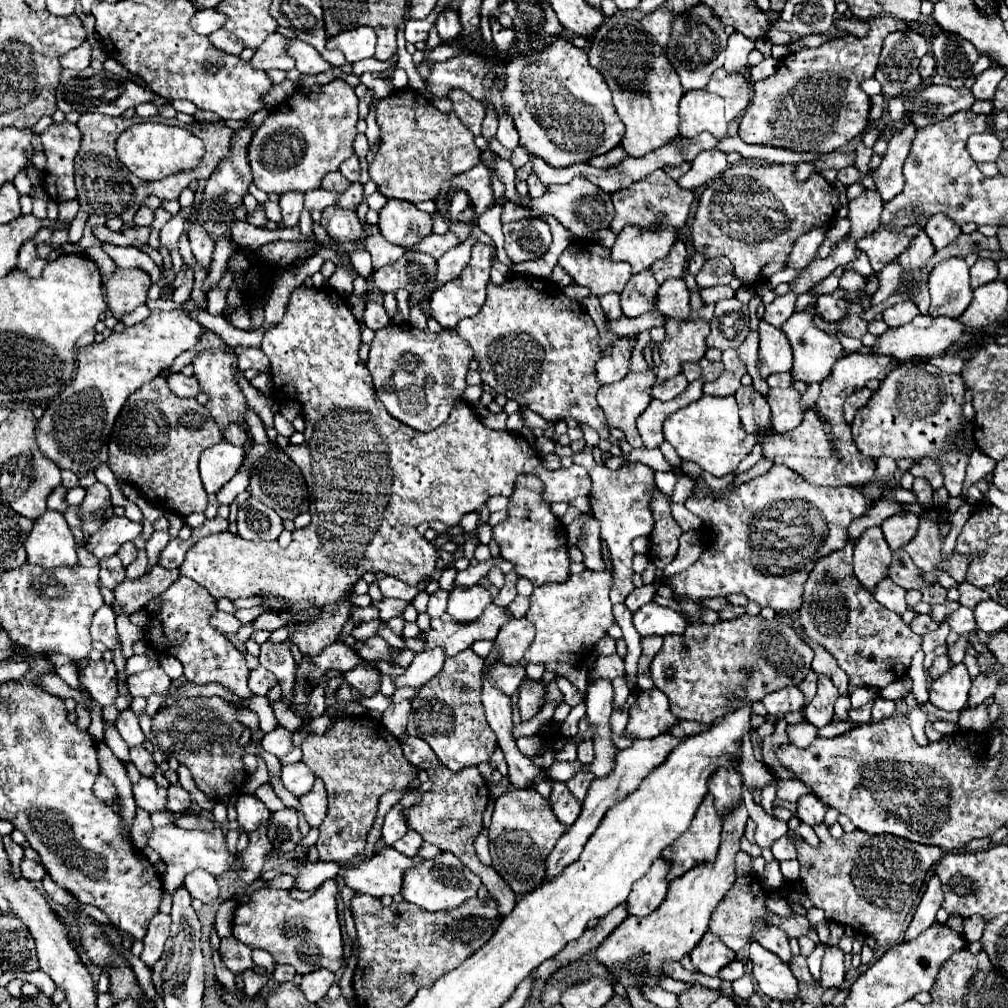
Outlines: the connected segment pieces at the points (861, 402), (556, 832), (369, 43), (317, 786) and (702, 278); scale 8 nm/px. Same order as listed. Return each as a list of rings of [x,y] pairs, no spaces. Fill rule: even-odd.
[[[862,388],[862,390],[858,390],[858,392],[854,392],[854,394],[850,394],[850,396],[846,398],[846,402],[844,402],[844,418],[846,418],[848,424],[854,420],[856,412],[870,402],[872,396],[874,396],[874,390]]]
[[[534,789],[512,790],[495,801],[488,828],[490,854],[494,870],[508,882],[516,894],[528,894],[544,878],[544,860],[566,828],[552,814],[550,804]]]
[[[358,26],[354,30],[340,32],[338,36],[328,38],[326,48],[338,48],[344,52],[348,62],[358,62],[362,58],[374,56],[376,32],[370,26]]]
[[[320,778],[314,782],[314,788],[300,798],[300,812],[304,814],[306,822],[312,828],[318,828],[324,822],[324,816],[326,816],[326,788],[324,788]]]
[[[712,258],[706,260],[702,270],[696,276],[696,282],[700,288],[710,288],[718,284],[730,284],[732,280],[732,264],[726,258]]]

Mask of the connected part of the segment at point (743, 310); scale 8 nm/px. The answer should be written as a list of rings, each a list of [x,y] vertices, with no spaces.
[[[736,298],[716,302],[714,318],[710,320],[712,332],[706,338],[710,348],[738,348],[750,330],[750,316],[748,306],[738,302]]]

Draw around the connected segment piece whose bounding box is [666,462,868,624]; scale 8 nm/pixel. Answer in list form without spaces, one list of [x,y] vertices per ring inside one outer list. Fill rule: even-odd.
[[[682,462],[682,472],[684,472],[684,476],[688,476],[688,478],[694,482],[694,494],[692,494],[690,498],[686,498],[684,506],[686,506],[692,514],[696,514],[696,516],[704,522],[706,532],[712,534],[712,540],[708,540],[708,544],[706,544],[702,556],[700,556],[692,566],[688,566],[686,570],[682,570],[682,572],[670,576],[668,582],[666,582],[666,586],[676,594],[676,600],[678,600],[678,604],[682,606],[682,610],[688,614],[688,622],[690,622],[690,624],[702,624],[702,612],[706,610],[706,608],[700,604],[702,600],[716,598],[716,596],[728,596],[728,594],[744,594],[748,600],[760,604],[760,608],[766,608],[766,606],[768,606],[768,608],[772,608],[776,614],[780,614],[780,612],[798,612],[798,608],[802,606],[804,584],[806,584],[806,580],[808,580],[808,576],[810,576],[814,564],[816,564],[822,556],[828,556],[830,552],[836,552],[838,548],[846,546],[848,540],[850,540],[850,538],[848,538],[848,526],[850,526],[854,520],[862,518],[862,516],[866,514],[866,510],[868,510],[864,496],[862,496],[856,488],[850,488],[850,486],[842,486],[842,488],[822,488],[822,486],[806,484],[806,480],[802,480],[802,476],[798,476],[798,472],[794,472],[792,468],[780,466],[780,464],[772,466],[764,476],[758,476],[758,478],[754,478],[754,480],[750,480],[750,482],[740,484],[740,486],[730,484],[730,486],[722,488],[722,490],[714,490],[714,488],[710,488],[710,486],[704,482],[704,478],[702,478],[702,468],[698,468],[698,464]]]

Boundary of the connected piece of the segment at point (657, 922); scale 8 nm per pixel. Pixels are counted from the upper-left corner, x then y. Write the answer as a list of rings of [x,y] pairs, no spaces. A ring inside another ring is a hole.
[[[738,806],[732,814],[724,816],[722,828],[722,842],[714,864],[700,864],[686,872],[684,876],[670,882],[666,900],[654,910],[650,916],[628,916],[598,948],[596,960],[608,968],[612,980],[618,980],[624,988],[628,986],[658,986],[660,976],[666,976],[664,962],[680,962],[688,956],[702,936],[708,932],[708,924],[712,918],[714,908],[726,896],[736,880],[734,872],[734,856],[740,850],[740,838],[744,834],[744,826],[748,820],[746,806]]]

